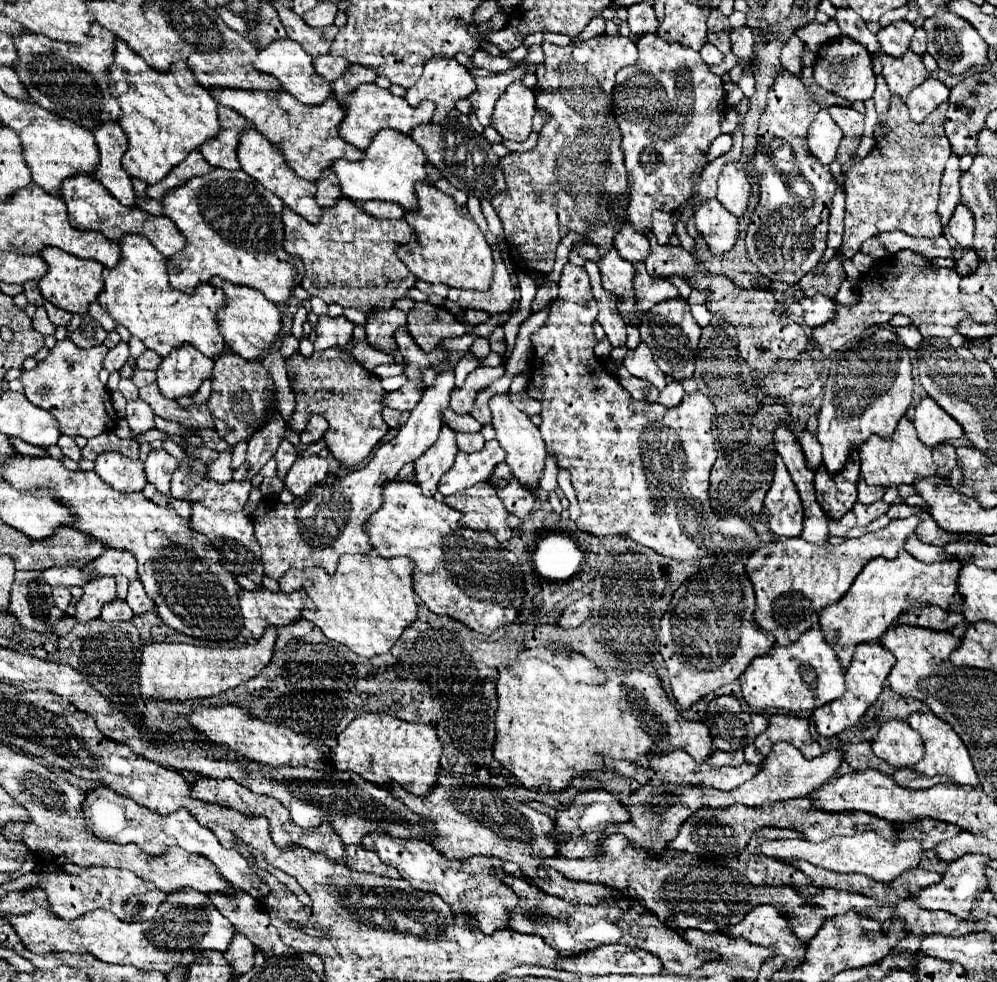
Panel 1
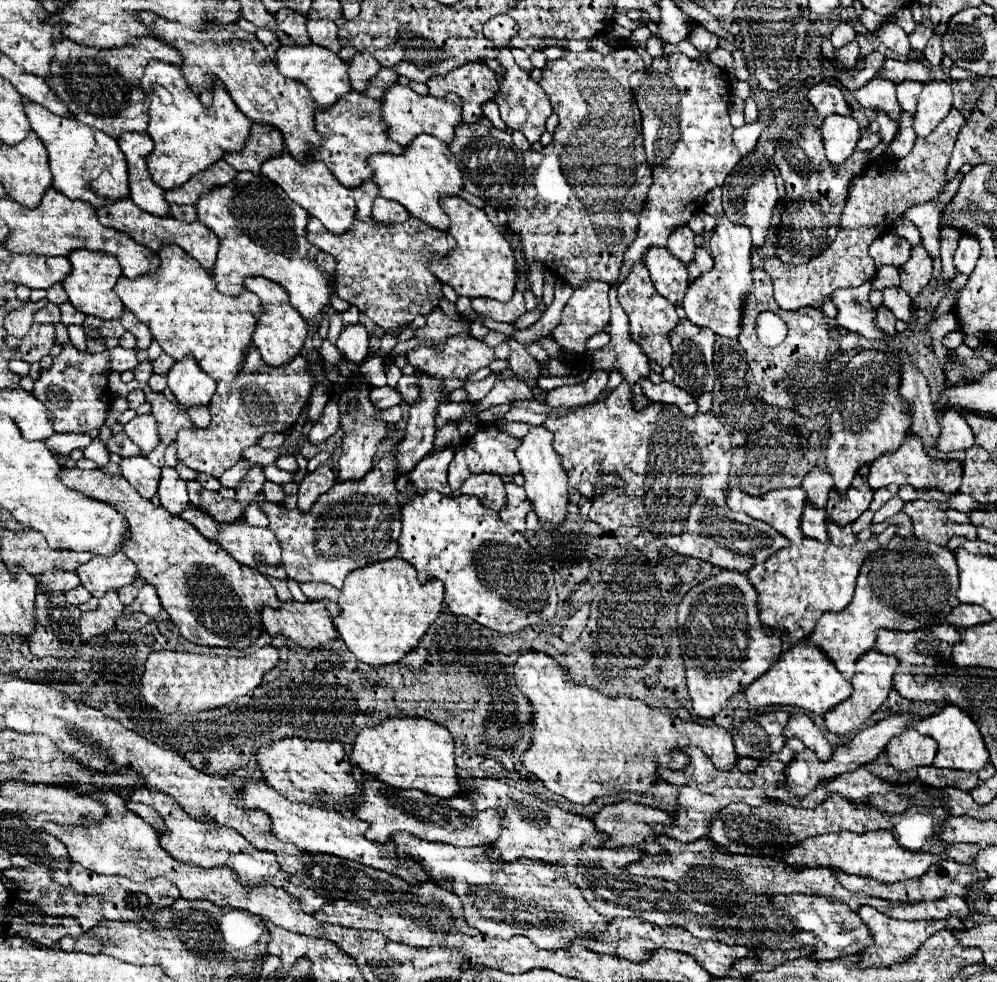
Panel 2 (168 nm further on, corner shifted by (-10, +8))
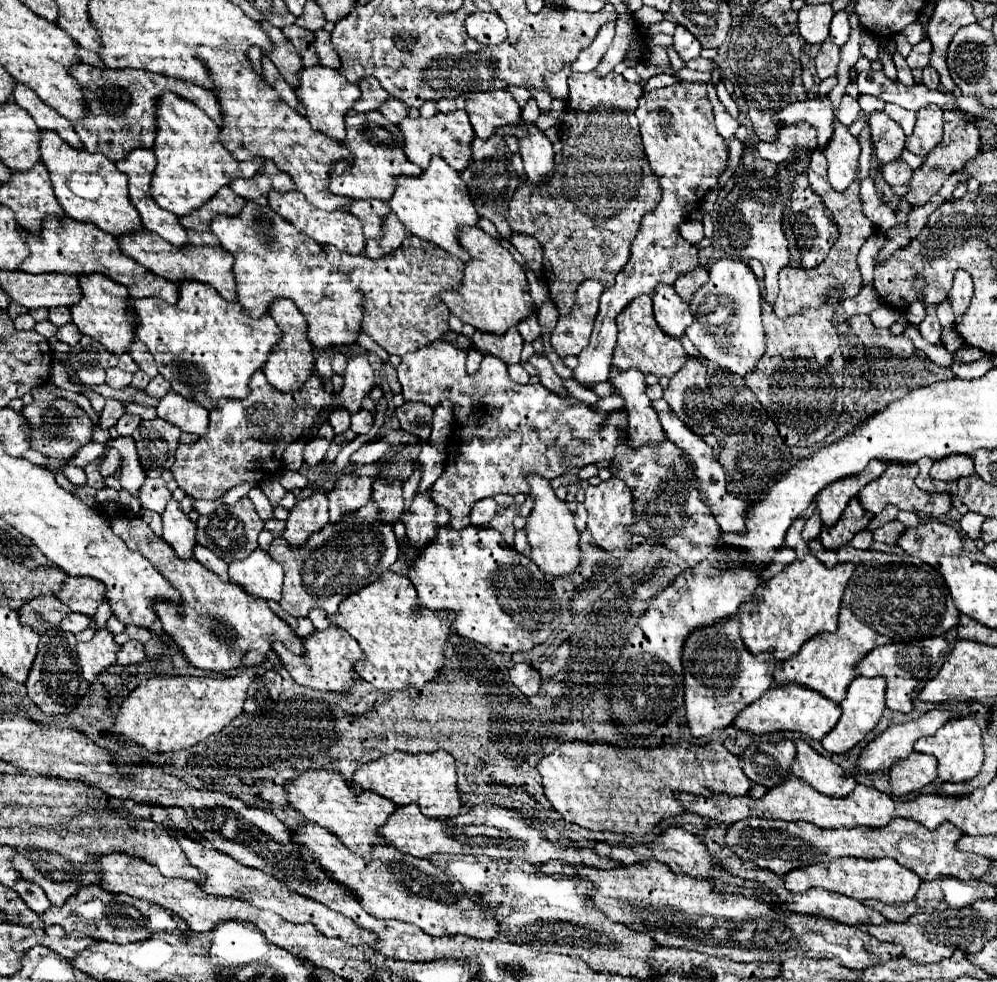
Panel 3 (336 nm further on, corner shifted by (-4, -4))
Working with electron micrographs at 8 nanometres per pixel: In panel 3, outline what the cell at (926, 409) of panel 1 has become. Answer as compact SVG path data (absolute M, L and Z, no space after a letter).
M947 457L941 459L937 463L933 463L931 467L931 477L939 479L939 481L957 481L961 477L969 477L973 475L973 459L971 457Z

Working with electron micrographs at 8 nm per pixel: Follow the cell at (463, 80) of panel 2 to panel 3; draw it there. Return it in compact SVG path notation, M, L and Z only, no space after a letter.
M507 91L475 93L475 101L465 101L463 97L441 99L437 107L443 113L465 109L479 139L489 139L495 129L521 121L521 107Z

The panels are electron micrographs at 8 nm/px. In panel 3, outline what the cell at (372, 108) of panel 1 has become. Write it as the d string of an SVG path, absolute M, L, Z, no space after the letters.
M465 111L439 113L431 119L407 117L399 123L399 129L405 135L405 155L407 155L407 159L411 163L419 165L423 171L429 167L431 157L443 157L455 171L465 171L469 161L473 161L473 155L469 153L469 143L473 143L475 133L473 133L473 127L471 127Z

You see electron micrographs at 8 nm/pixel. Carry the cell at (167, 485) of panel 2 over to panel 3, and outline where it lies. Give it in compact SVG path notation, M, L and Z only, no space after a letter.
M175 499L169 501L163 519L163 541L173 547L177 557L193 559L193 545L195 545L195 525L189 521L187 513L179 509Z

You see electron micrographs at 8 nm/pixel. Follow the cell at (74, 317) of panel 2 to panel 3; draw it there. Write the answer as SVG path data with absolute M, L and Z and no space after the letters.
M67 323L67 325L63 325L63 327L57 329L57 335L55 337L57 337L57 341L63 341L69 347L75 347L81 341L83 335L79 333L79 329L73 323Z

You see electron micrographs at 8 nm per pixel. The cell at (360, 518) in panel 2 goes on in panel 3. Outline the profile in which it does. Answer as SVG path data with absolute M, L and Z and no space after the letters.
M371 499L343 523L329 523L323 533L319 531L317 535L311 535L311 541L303 547L289 549L287 541L273 539L269 555L285 569L281 607L289 615L307 617L311 609L323 609L333 615L345 597L379 579L379 575L397 561L399 547L393 527L379 521L379 509L373 503L375 501Z

